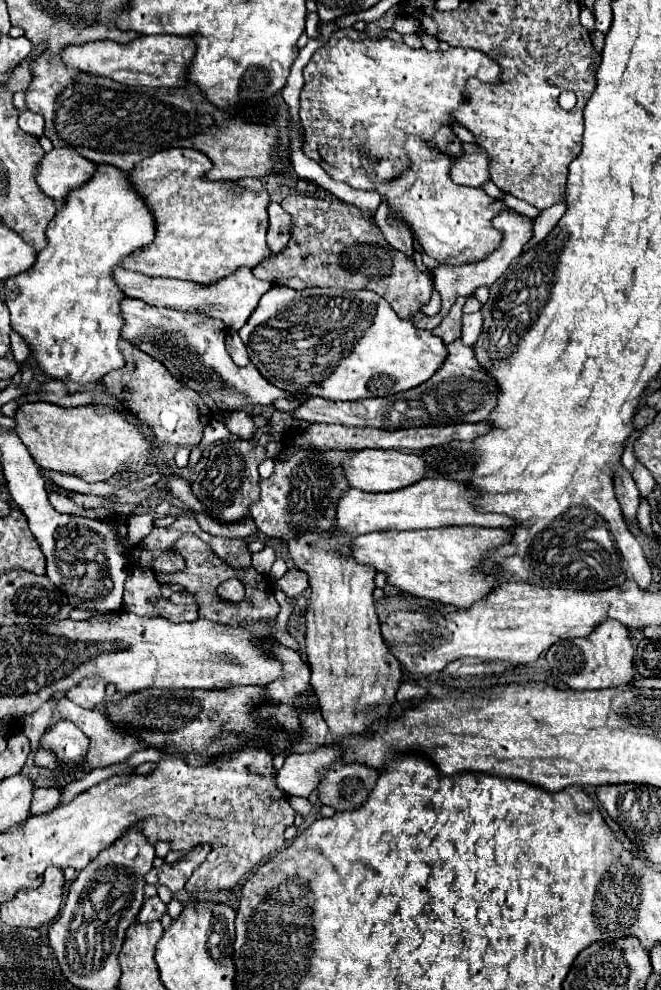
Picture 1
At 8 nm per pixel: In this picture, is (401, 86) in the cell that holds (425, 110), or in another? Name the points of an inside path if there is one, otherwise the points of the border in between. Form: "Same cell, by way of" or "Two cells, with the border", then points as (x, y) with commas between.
Same cell, by way of (415, 99)

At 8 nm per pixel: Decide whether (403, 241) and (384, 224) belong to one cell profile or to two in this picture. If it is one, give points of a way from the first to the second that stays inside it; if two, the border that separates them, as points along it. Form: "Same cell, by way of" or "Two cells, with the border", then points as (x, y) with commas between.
Same cell, by way of (399, 235)

